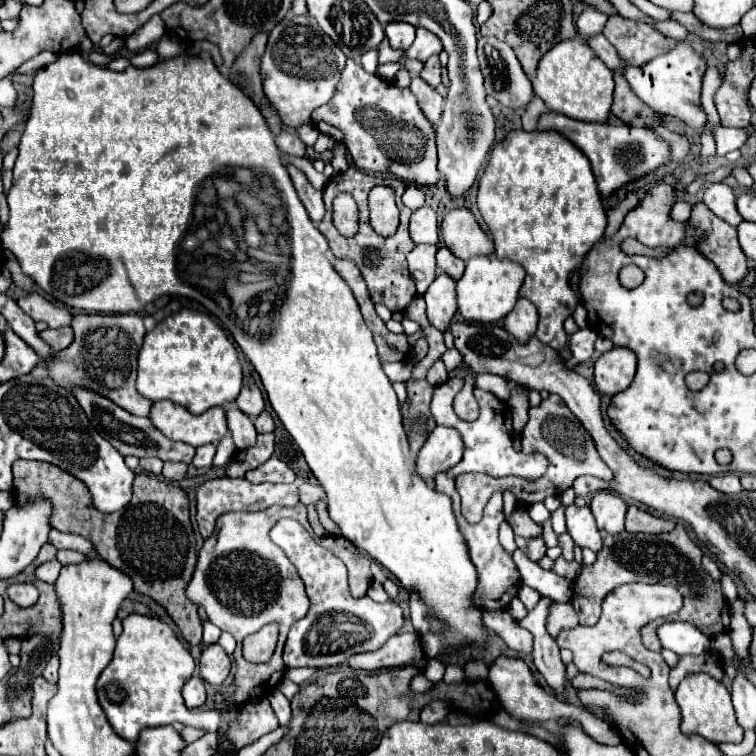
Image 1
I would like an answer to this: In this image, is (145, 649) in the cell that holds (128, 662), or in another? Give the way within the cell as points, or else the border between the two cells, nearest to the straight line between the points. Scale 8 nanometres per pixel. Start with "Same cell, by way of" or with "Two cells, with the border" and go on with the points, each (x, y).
Same cell, by way of (135, 662)

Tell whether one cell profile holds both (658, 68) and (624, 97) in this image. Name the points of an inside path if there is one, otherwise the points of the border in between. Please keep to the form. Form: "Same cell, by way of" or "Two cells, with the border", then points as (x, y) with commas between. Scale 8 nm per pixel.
Two cells, with the border (623, 69), (625, 79), (629, 82), (631, 89), (637, 94), (637, 97), (640, 97), (641, 101), (644, 101), (651, 109), (657, 110), (664, 116)

